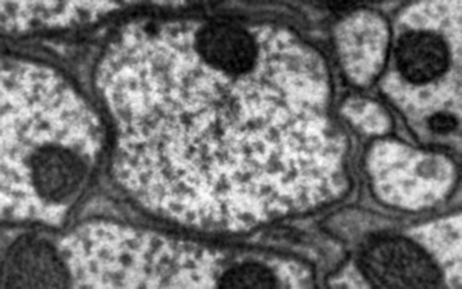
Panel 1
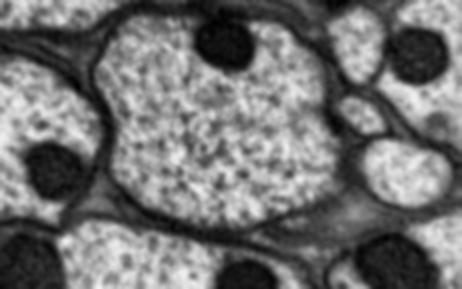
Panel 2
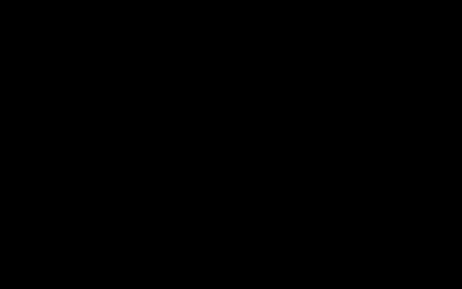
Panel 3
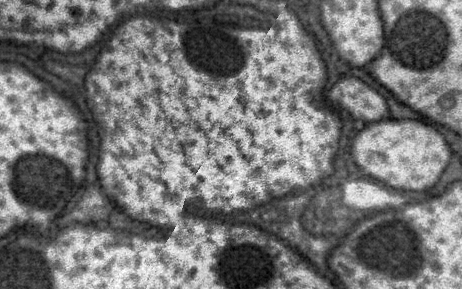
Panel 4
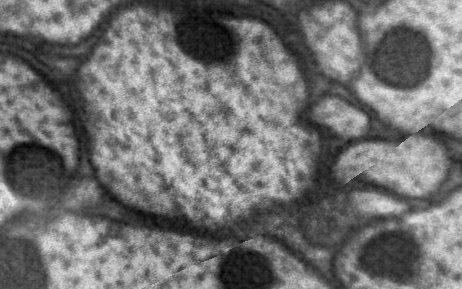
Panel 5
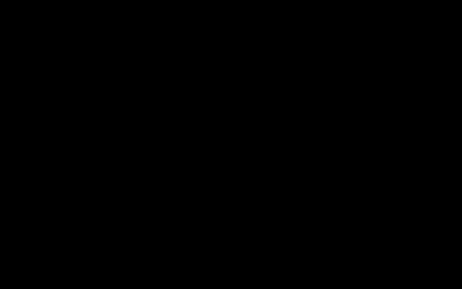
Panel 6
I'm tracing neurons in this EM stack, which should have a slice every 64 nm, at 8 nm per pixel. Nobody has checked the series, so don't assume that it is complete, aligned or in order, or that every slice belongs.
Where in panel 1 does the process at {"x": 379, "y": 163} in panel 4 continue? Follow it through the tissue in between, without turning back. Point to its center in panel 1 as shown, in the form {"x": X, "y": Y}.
{"x": 410, "y": 179}

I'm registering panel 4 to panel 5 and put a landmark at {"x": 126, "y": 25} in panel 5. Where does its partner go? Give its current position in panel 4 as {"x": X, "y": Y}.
{"x": 130, "y": 34}

